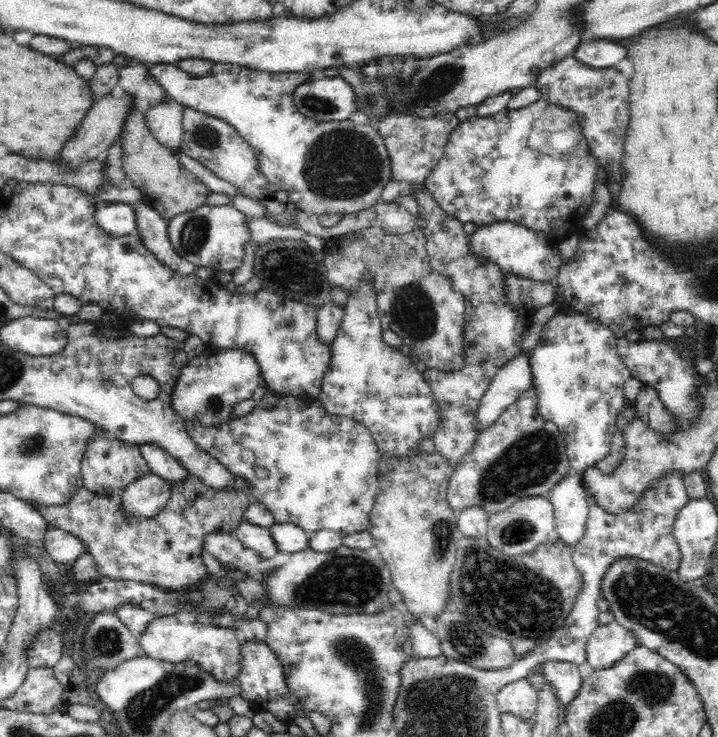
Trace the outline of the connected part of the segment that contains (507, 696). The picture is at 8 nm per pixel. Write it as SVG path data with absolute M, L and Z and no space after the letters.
M518 680L510 682L498 692L497 706L503 713L509 712L522 719L534 719L537 698L537 691L528 680Z

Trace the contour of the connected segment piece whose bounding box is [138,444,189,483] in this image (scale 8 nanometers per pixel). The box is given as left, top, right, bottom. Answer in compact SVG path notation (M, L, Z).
M155 444L145 446L138 445L142 457L146 459L150 473L160 475L162 478L174 482L184 482L189 470L184 468L184 465L177 461L171 454L168 454L163 448Z

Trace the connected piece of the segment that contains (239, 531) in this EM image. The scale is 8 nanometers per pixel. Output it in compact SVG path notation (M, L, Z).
M243 520L234 530L234 533L245 548L253 550L263 560L270 560L278 552L269 527Z

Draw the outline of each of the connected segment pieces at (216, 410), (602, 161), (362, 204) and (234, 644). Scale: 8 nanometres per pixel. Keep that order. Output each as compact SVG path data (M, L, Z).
M223 349L201 354L188 360L180 370L174 386L172 407L183 420L195 419L203 426L215 427L232 417L236 403L250 399L258 386L263 385L260 365L256 357L246 349Z
M570 55L542 70L535 87L546 102L576 112L577 124L589 144L591 156L606 173L619 179L630 120L628 78L614 67L590 67Z
M156 63L148 65L150 74L162 85L167 96L179 102L183 107L192 107L224 119L247 140L260 163L260 171L278 190L286 190L290 202L314 216L320 214L356 214L368 210L381 201L382 189L393 178L391 159L382 135L372 126L344 121L317 121L308 118L296 109L292 94L296 86L305 84L316 73L306 71L264 71L252 69L238 63L218 65L213 74L194 77L182 72L176 64Z
M162 615L162 618L154 617L152 622L148 622L148 628L142 632L138 640L144 655L160 659L161 662L175 663L195 660L199 666L210 671L217 678L217 682L230 685L240 670L241 641L238 640L236 634L228 629L205 624L203 621L185 625L178 621L176 615Z

